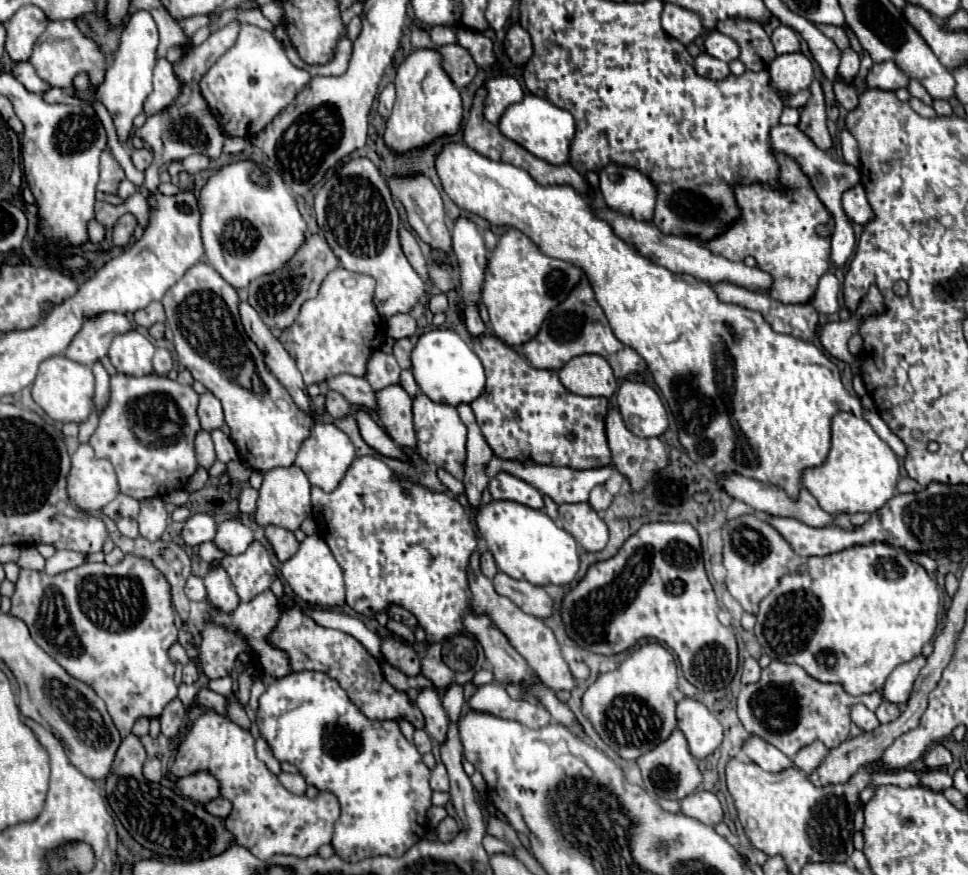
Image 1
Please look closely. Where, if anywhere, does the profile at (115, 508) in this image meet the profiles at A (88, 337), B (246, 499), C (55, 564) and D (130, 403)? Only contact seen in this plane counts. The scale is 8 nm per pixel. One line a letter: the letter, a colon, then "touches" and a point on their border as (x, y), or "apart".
A: apart
B: apart
C: apart
D: touches (130, 496)

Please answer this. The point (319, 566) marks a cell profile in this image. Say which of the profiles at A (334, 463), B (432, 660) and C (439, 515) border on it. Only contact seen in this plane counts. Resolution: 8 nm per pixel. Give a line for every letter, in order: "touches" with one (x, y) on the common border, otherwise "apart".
A: apart
B: apart
C: touches (337, 563)

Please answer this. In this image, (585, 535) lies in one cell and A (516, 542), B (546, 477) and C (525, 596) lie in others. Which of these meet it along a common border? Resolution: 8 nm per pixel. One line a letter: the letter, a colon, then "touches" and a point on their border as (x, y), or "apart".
A: touches (571, 535)
B: touches (572, 502)
C: apart

